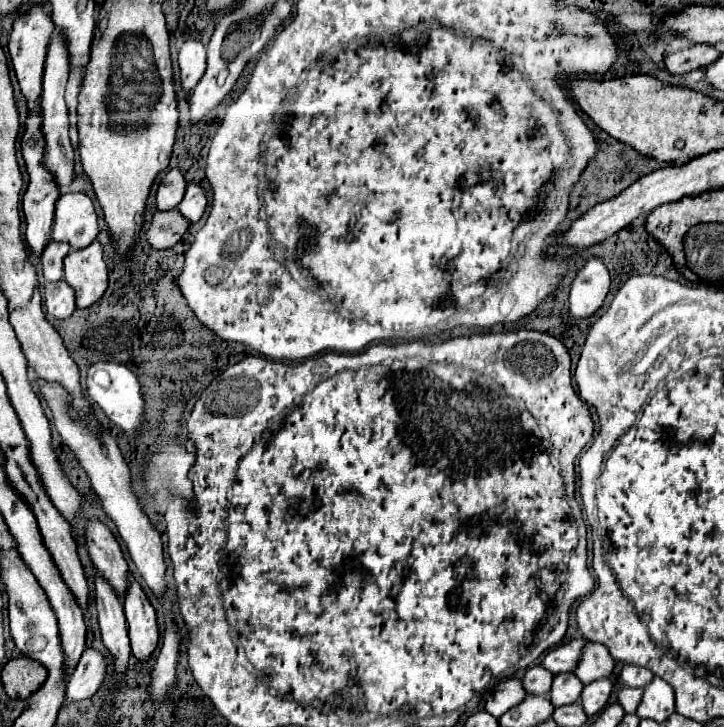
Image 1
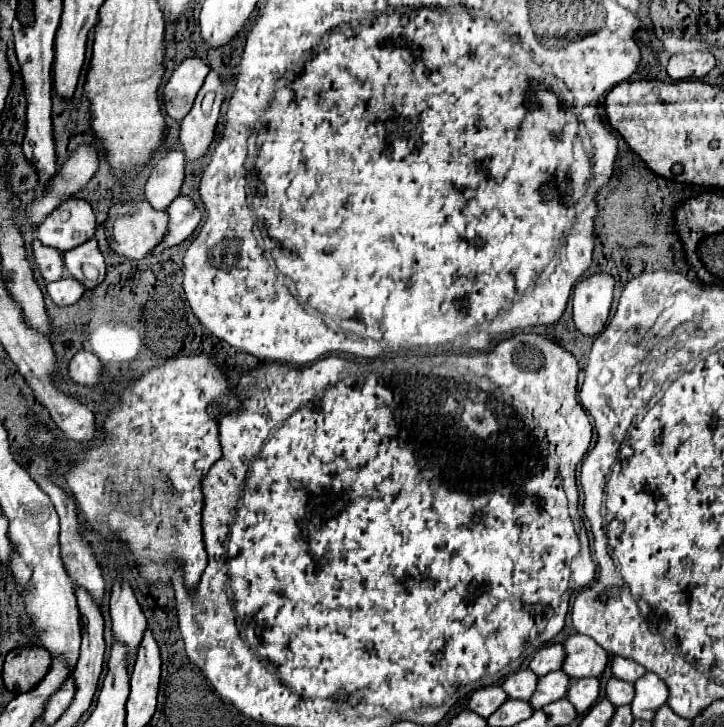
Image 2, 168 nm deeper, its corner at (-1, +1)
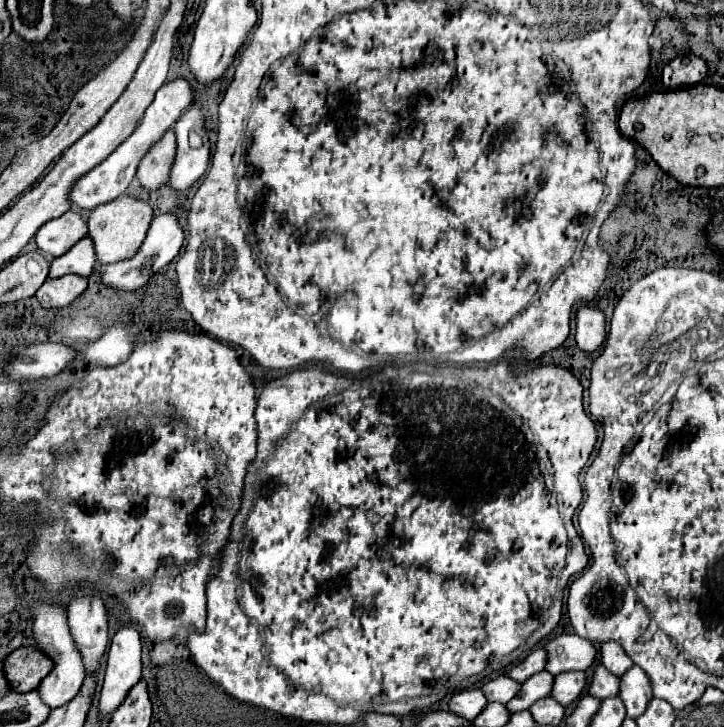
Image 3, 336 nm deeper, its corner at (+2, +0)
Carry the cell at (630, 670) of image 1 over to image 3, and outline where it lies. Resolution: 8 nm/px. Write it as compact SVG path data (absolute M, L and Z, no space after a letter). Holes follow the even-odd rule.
M617 642L601 644L601 662L615 676L625 674L625 670L629 670L629 666L633 666L631 658L625 654L625 650Z

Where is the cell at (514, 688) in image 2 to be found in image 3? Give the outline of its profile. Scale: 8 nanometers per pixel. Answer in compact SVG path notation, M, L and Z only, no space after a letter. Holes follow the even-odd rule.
M501 674L501 676L485 682L485 684L481 686L481 692L485 694L485 698L487 698L489 702L507 704L513 696L517 696L519 688L521 688L519 682L515 682L515 680L511 680L511 678L507 678L507 676Z

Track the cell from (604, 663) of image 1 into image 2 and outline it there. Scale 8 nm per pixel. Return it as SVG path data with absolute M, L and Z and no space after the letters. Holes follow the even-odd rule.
M572 635L564 641L566 661L562 671L574 679L600 677L608 665L608 653L586 635Z

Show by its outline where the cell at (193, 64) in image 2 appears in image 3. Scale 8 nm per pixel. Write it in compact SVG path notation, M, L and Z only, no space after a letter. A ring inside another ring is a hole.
M177 78L173 82L163 84L155 94L153 104L145 110L145 116L139 122L139 126L135 128L135 132L125 142L121 142L113 150L113 154L109 154L101 164L97 164L93 170L89 170L83 178L79 178L73 184L73 188L69 192L71 204L75 204L83 210L83 208L95 208L99 204L105 204L105 202L111 202L111 200L119 198L127 190L131 180L135 178L135 170L137 170L143 154L149 150L149 146L153 146L161 138L161 134L165 134L167 128L171 128L181 118L181 114L189 108L191 100L193 100L193 90L191 90L187 80Z

